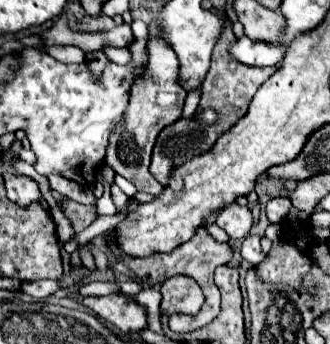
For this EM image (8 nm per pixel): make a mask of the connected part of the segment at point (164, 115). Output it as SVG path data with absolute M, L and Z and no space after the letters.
M161 36L151 38L151 44L147 46L147 54L149 54L149 60L145 66L145 74L131 84L127 110L123 112L123 118L115 124L115 130L111 130L111 138L105 150L105 164L109 164L115 172L135 182L139 192L159 196L163 192L163 186L159 182L153 182L155 178L149 172L151 150L159 132L181 118L187 92L177 82L179 60L175 58L175 52L171 50L171 46L167 46L165 38Z

